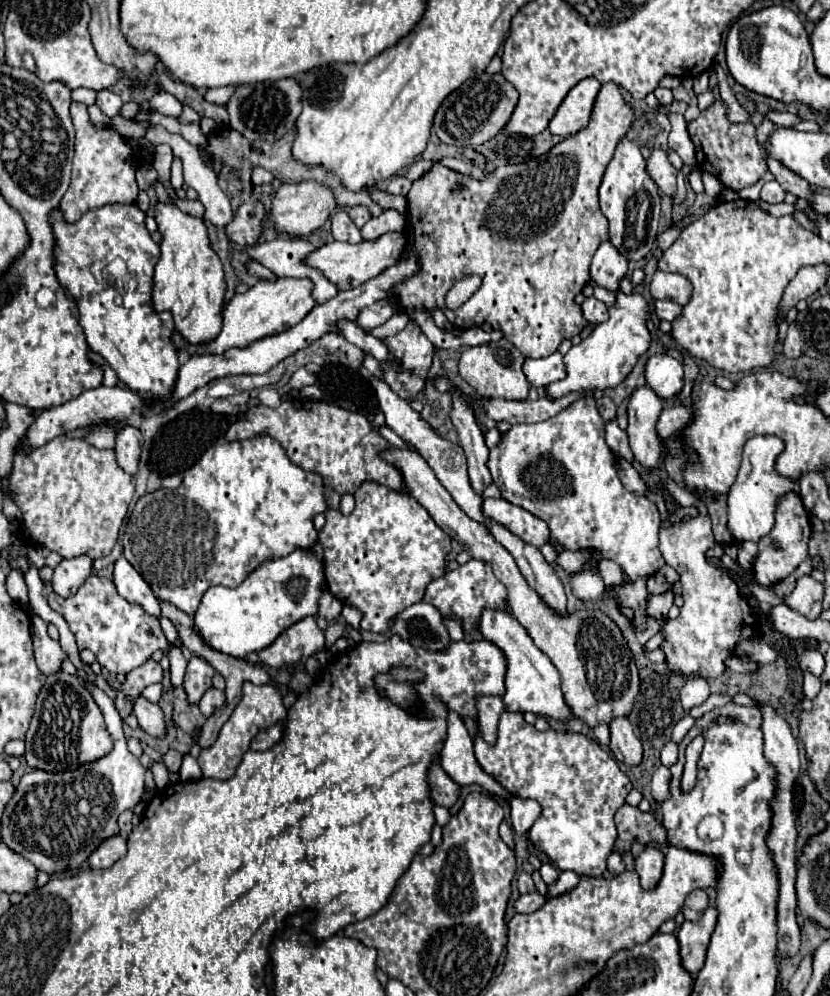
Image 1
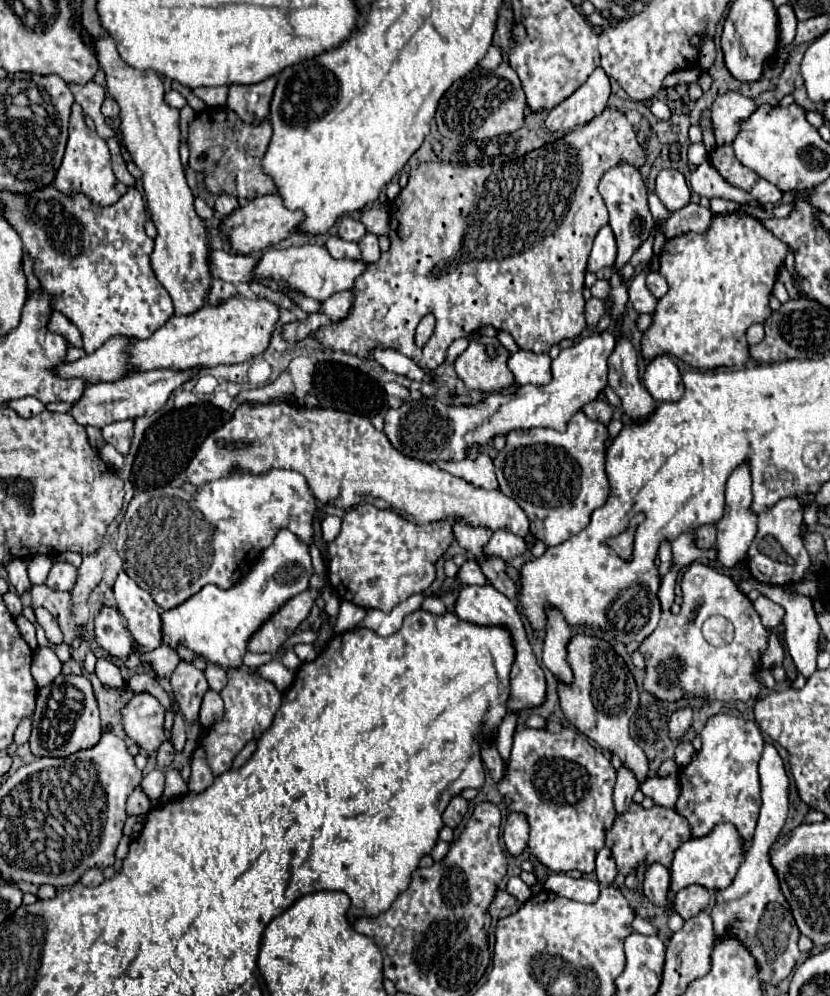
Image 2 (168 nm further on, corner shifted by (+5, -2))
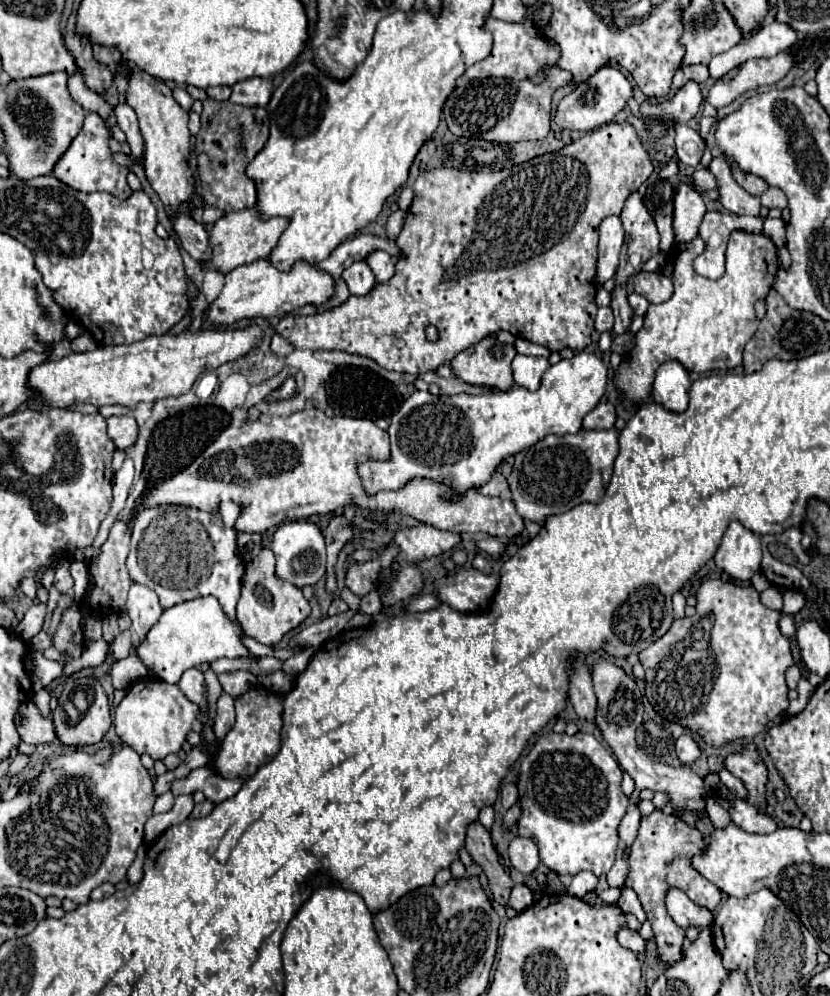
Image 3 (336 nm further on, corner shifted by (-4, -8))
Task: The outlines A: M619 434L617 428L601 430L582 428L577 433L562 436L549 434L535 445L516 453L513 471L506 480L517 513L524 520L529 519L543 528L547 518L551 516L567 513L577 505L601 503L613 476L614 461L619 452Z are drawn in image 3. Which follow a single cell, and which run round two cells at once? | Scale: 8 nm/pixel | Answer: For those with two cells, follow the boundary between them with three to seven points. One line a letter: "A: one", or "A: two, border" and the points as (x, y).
A: one

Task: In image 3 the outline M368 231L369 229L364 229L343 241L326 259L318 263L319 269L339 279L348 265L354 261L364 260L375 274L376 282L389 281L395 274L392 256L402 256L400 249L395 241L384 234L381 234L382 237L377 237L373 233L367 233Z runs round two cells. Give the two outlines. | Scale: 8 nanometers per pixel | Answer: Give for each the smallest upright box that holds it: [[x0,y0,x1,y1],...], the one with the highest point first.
[[318,229,402,279],[364,250,395,283]]

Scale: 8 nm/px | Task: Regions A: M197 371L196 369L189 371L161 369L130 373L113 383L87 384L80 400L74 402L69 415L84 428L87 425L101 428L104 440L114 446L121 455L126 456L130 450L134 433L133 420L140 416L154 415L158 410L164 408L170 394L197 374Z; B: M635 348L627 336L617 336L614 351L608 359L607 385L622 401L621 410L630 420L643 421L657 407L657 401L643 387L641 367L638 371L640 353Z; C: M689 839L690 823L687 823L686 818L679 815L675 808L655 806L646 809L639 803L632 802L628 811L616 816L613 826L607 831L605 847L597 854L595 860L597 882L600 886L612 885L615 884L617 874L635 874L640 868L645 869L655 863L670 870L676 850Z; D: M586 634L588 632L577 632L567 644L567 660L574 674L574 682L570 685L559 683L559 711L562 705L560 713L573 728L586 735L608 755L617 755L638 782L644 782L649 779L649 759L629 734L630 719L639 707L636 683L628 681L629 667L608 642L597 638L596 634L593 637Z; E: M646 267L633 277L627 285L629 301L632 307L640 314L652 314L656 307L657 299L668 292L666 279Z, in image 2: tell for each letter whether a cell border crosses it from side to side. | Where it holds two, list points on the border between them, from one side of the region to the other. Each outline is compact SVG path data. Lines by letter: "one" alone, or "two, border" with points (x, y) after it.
A: two, border (132, 420), (129, 418), (114, 420), (101, 428)
B: one
C: two, border (605, 846), (610, 850), (616, 870), (619, 873)
D: one
E: two, border (651, 271), (645, 277), (645, 284), (656, 300)

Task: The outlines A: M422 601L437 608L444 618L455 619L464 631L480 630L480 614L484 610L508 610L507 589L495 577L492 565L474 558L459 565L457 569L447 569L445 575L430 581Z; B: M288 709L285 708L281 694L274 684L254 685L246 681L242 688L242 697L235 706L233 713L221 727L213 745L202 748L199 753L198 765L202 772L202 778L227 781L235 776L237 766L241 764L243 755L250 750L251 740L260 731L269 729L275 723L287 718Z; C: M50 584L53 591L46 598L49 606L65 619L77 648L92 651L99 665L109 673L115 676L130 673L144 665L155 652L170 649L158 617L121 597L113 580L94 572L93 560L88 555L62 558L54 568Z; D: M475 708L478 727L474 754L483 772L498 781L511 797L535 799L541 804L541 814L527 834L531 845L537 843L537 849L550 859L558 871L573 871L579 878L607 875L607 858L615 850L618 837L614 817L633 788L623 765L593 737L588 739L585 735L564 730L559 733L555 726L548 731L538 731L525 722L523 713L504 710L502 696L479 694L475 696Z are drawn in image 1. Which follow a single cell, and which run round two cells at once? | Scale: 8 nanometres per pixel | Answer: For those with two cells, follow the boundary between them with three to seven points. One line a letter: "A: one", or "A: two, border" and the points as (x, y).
A: one
B: one
C: two, border (93, 571), (71, 596), (63, 597), (52, 591)
D: two, border (504, 710), (499, 715), (493, 743), (482, 737), (478, 726)

